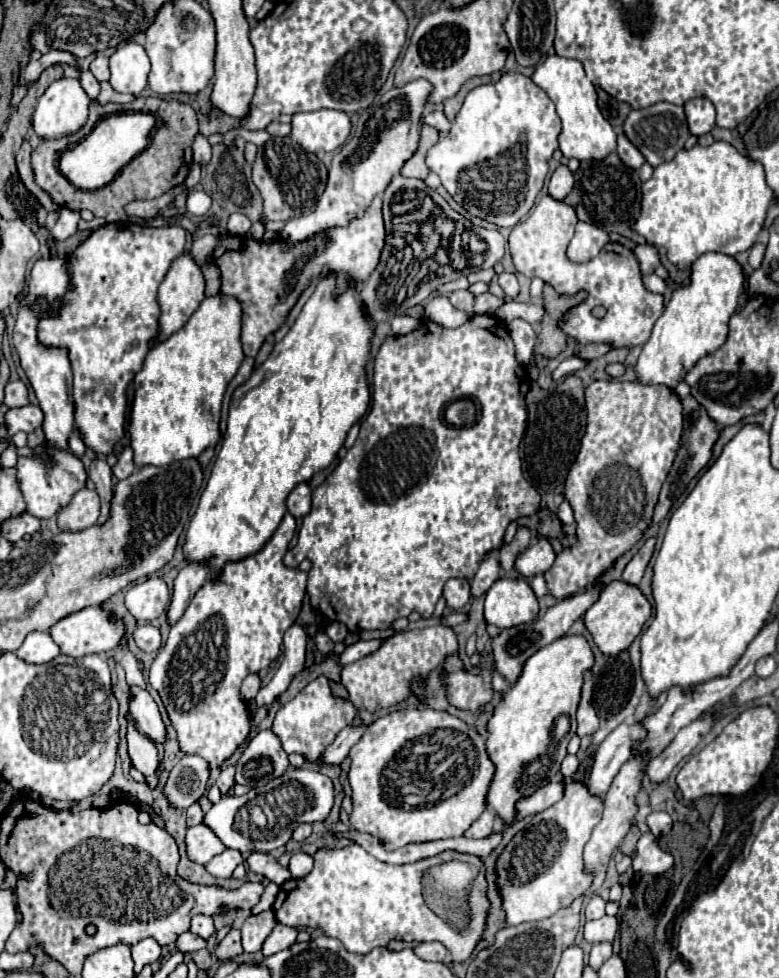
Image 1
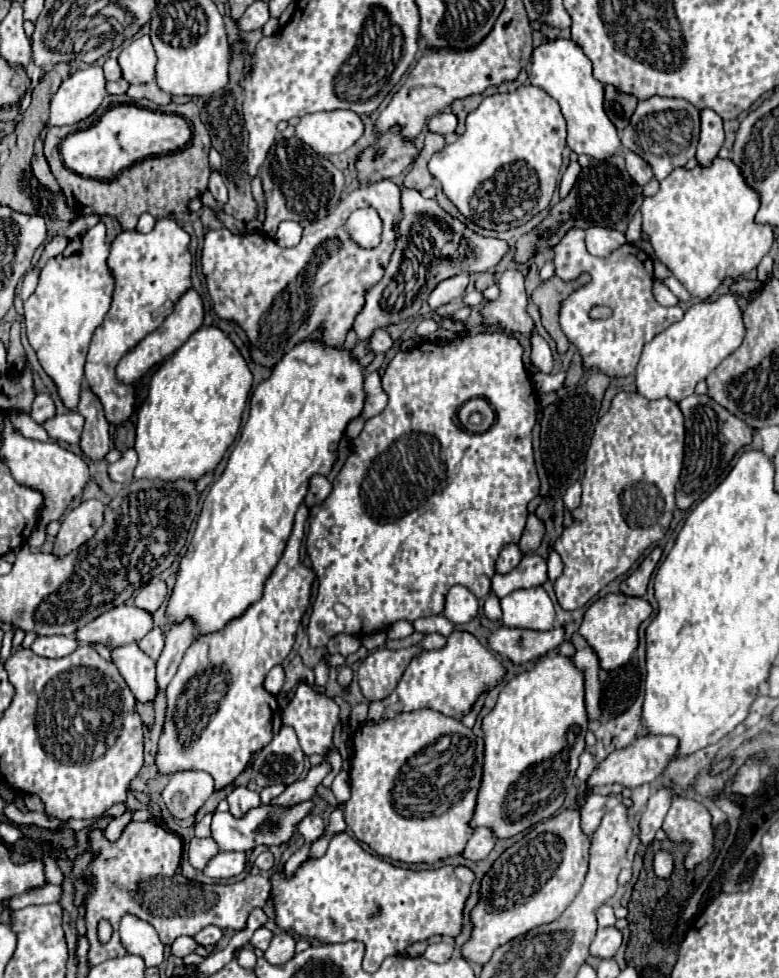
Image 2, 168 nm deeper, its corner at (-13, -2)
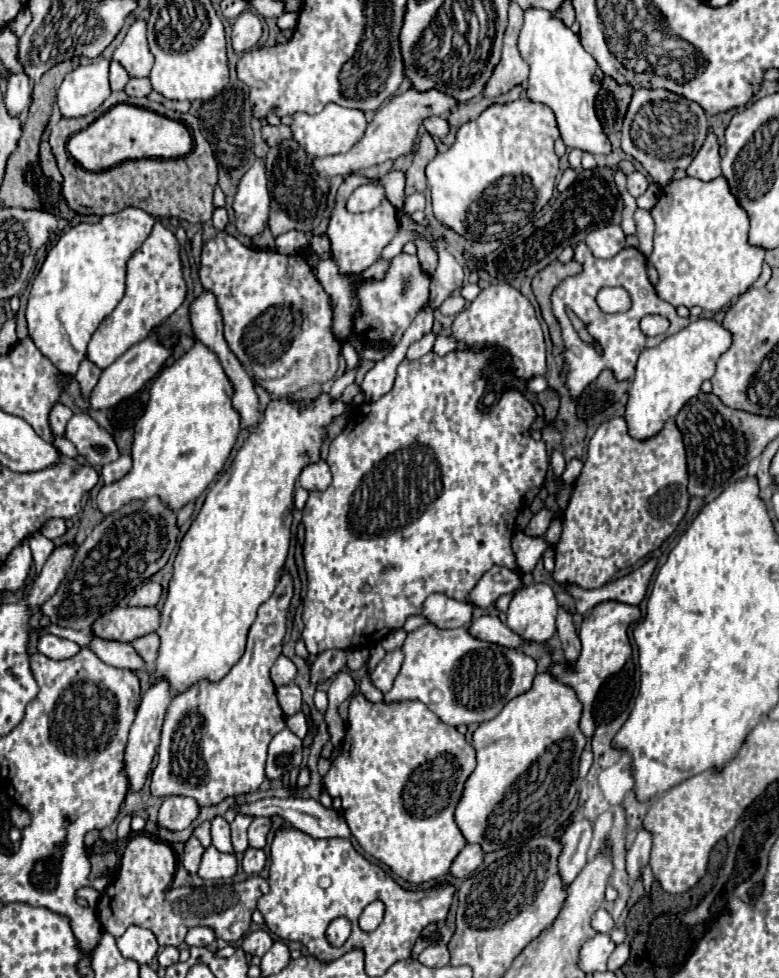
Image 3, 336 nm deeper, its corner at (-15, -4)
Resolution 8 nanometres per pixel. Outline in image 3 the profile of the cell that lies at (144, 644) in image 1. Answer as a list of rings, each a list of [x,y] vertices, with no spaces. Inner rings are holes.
[[[156,632],[152,634],[146,634],[142,638],[136,638],[132,642],[132,646],[136,648],[136,652],[144,658],[144,662],[148,666],[152,666],[156,662],[156,656],[158,656],[158,648],[160,648],[160,636],[156,636]]]

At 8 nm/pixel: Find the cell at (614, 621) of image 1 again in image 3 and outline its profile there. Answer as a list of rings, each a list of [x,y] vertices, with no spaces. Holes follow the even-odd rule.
[[[600,602],[596,604],[590,614],[584,618],[582,626],[580,626],[580,640],[582,640],[582,654],[574,666],[574,670],[566,668],[566,664],[554,664],[550,668],[550,672],[562,680],[564,684],[570,684],[578,698],[584,702],[584,714],[580,720],[580,730],[584,732],[586,738],[592,738],[594,732],[594,720],[592,720],[592,705],[596,699],[596,692],[600,690],[602,682],[620,672],[620,668],[626,664],[626,660],[632,654],[632,646],[630,646],[630,638],[628,638],[628,628],[630,624],[634,624],[640,618],[640,608],[638,606],[630,606],[630,604],[622,604],[622,602]]]

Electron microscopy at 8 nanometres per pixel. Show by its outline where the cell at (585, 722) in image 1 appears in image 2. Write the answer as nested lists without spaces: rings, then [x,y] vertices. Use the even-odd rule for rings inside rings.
[[[574,632],[572,644],[576,648],[572,662],[584,674],[584,692],[586,692],[586,710],[590,718],[598,718],[598,700],[600,700],[600,682],[598,682],[598,658],[586,640]]]

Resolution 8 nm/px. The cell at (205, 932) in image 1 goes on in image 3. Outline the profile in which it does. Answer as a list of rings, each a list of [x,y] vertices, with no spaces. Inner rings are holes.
[[[190,928],[186,934],[186,944],[188,946],[210,946],[216,940],[216,934],[212,928]]]

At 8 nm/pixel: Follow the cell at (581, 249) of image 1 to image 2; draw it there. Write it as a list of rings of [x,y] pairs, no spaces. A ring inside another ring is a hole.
[[[592,226],[586,230],[586,248],[592,256],[608,256],[622,244],[626,244],[626,238],[618,230],[600,226]]]

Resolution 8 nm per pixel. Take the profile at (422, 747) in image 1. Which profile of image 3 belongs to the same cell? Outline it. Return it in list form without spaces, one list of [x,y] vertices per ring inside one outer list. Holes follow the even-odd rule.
[[[356,694],[350,700],[350,716],[340,756],[320,778],[320,786],[332,798],[342,798],[344,820],[366,854],[390,866],[400,878],[422,884],[448,874],[452,860],[466,846],[466,840],[454,822],[454,810],[474,768],[476,750],[472,744],[454,726],[444,724],[424,702],[410,700],[398,704],[370,704],[362,694]],[[424,788],[432,792],[432,800],[428,802],[418,800],[424,796]]]

